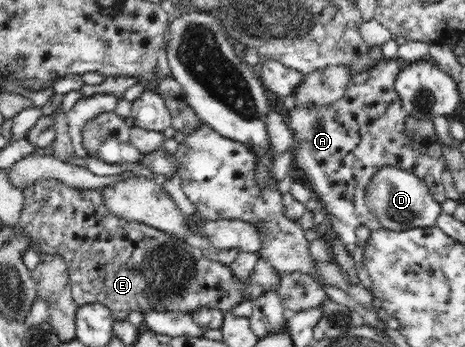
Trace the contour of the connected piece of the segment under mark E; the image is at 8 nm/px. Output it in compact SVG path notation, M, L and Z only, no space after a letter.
M43 179L37 180L27 187L21 187L21 191L25 196L23 201L23 209L20 213L19 228L27 234L34 246L43 254L49 254L52 256L60 256L68 267L68 274L70 279L70 291L72 292L72 297L74 301L79 305L85 303L99 302L105 307L110 309L113 319L125 319L127 320L127 315L131 311L145 311L145 309L158 309L159 311L178 311L183 313L188 313L189 311L195 311L199 309L200 306L207 306L209 309L217 309L219 311L230 310L233 306L241 304L242 300L247 300L248 298L259 298L265 293L271 293L271 291L277 292L278 283L280 282L281 273L279 273L275 268L269 265L266 259L260 258L255 266L255 273L246 281L241 282L233 276L231 268L229 266L223 265L222 263L210 260L204 256L201 248L191 246L185 240L179 240L179 238L173 237L173 235L167 235L161 230L153 228L153 226L143 227L141 222L126 222L123 218L113 215L109 208L105 205L104 197L102 196L102 190L97 189L79 189L79 188L69 188L62 181L57 179Z

